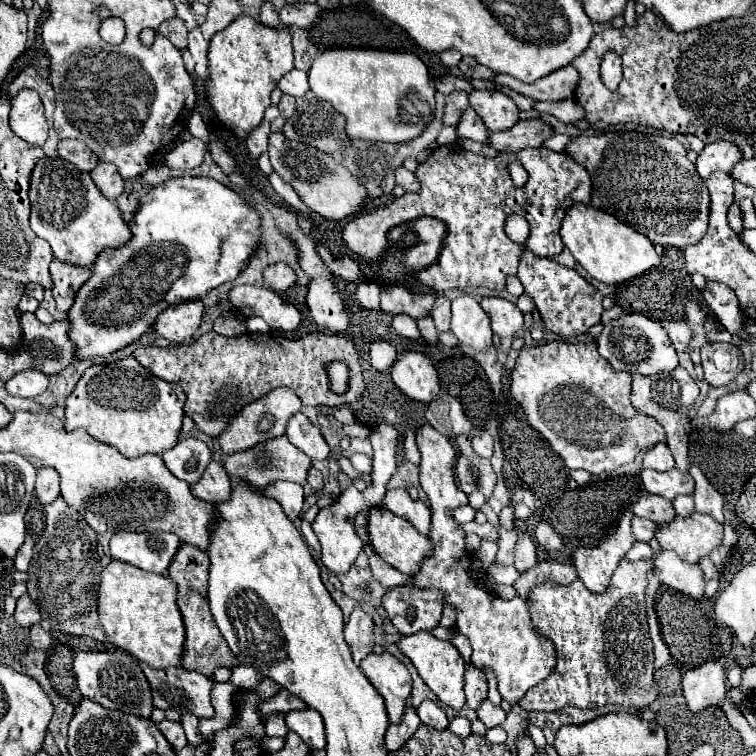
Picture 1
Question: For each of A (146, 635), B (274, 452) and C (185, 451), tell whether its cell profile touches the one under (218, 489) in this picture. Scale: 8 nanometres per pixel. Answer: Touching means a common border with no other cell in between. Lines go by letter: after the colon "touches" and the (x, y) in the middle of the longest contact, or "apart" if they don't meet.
A: apart
B: touches (225, 470)
C: touches (202, 473)

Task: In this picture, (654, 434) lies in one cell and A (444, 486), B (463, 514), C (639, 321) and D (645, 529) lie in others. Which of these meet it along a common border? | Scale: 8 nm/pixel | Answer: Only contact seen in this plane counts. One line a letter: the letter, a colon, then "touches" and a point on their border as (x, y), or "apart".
A: apart
B: apart
C: touches (609, 361)
D: apart

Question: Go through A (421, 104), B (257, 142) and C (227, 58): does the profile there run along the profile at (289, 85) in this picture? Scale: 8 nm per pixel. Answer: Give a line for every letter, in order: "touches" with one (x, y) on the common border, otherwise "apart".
A: touches (308, 80)
B: apart
C: touches (283, 75)

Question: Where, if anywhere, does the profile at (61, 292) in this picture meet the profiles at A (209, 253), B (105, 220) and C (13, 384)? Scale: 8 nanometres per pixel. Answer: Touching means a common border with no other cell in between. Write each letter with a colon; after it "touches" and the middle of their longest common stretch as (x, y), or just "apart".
A: touches (79, 288)
B: touches (71, 264)
C: apart

